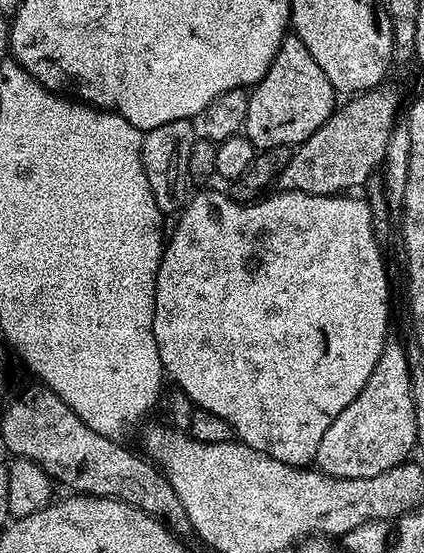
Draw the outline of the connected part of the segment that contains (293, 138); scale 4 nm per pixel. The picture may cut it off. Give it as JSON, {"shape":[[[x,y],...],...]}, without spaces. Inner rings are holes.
{"shape":[[[285,35],[270,63],[270,71],[266,71],[266,75],[257,85],[251,86],[248,102],[250,107],[246,110],[243,136],[248,137],[252,146],[259,151],[279,145],[295,147],[310,139],[310,135],[314,135],[314,131],[318,131],[318,127],[322,127],[322,123],[326,123],[326,119],[337,108],[338,94],[332,88],[330,79],[326,79],[322,67],[314,63],[314,55],[306,51],[306,43],[302,43],[302,39],[295,35]]]}

